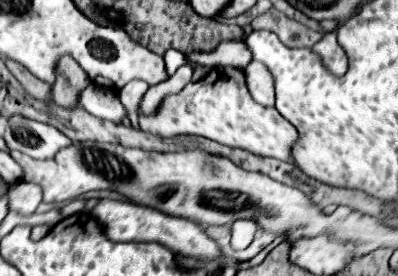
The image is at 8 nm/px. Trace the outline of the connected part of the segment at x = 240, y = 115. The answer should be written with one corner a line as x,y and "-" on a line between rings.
216,67
212,75
190,83
178,95
168,95
156,115
140,115
140,129
160,137
200,135
226,147
238,147
282,161
292,161
290,147
298,137
298,131
276,109
262,107
250,97
244,73
234,67

